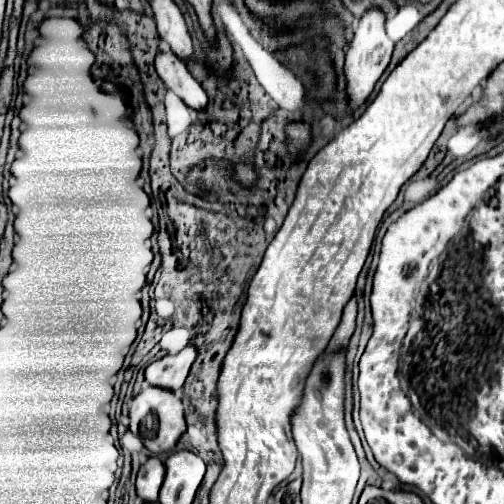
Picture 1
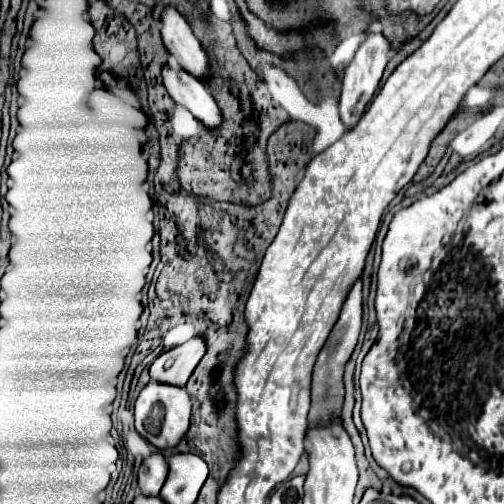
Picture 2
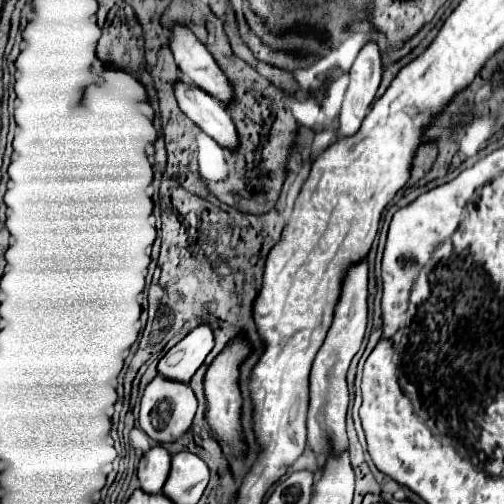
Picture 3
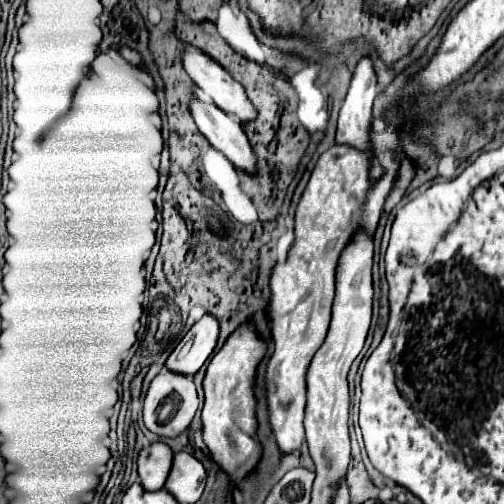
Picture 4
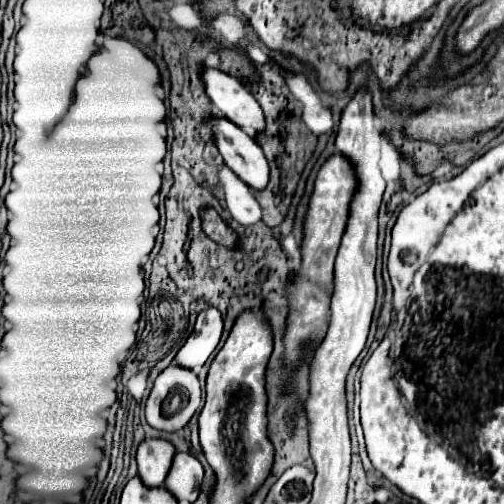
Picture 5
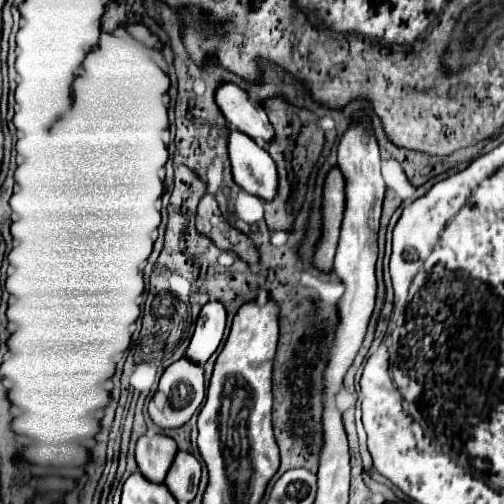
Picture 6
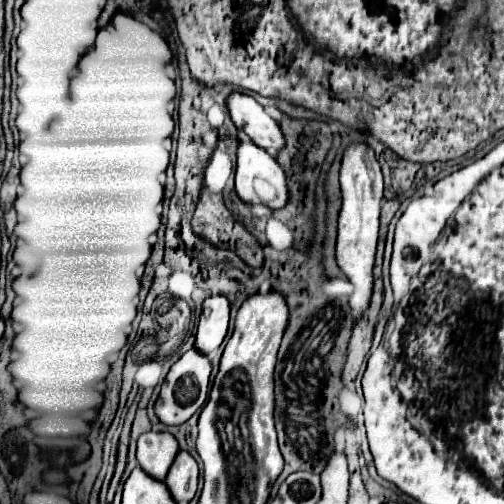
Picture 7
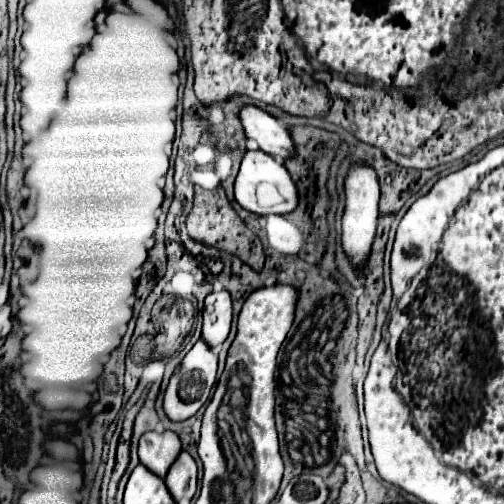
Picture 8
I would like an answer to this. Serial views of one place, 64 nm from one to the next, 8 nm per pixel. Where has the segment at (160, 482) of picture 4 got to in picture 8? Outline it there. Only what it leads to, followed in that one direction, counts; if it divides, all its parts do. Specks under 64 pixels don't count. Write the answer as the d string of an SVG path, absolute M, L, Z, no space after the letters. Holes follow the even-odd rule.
M170 430L146 432L140 438L138 456L146 468L152 468L152 472L156 472L156 476L164 478L168 468L172 466L172 462L178 458L180 450L182 450L182 446L180 446L178 434L174 434Z

